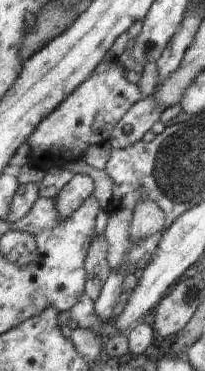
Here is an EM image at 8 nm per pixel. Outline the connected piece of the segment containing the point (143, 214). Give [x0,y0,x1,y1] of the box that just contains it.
[130,199,165,241]

